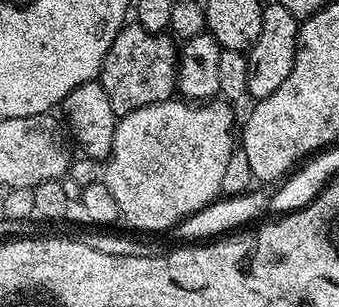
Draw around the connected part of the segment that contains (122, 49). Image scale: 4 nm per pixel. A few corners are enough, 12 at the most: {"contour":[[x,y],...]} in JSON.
{"contour":[[128,22],[98,81],[117,117],[173,99],[171,35]]}

